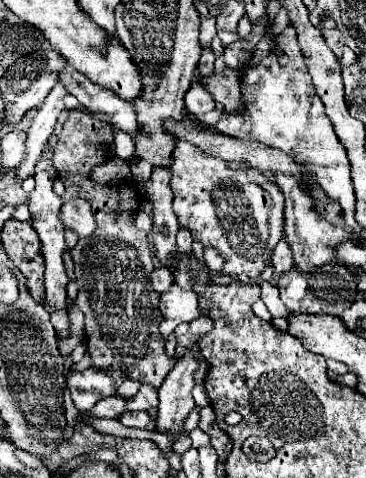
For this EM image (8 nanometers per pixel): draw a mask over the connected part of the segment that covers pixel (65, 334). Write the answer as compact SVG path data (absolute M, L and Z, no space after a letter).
M55 310L51 312L51 324L55 328L55 338L57 342L69 338L69 312L67 310Z

